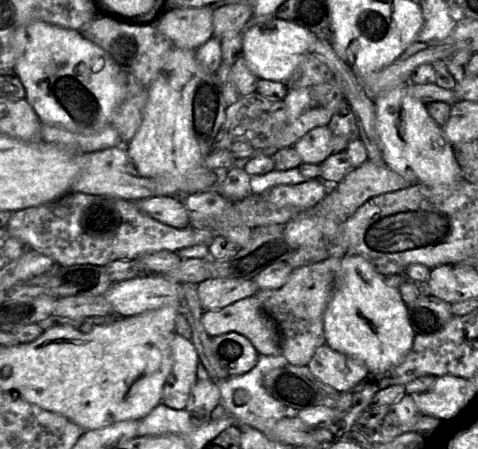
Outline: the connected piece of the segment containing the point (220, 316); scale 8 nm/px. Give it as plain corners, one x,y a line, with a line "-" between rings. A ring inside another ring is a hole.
254,296
236,301
222,309
204,311
202,325
210,337
236,332
246,337
259,355
276,356
280,350
280,332
275,321
265,313

